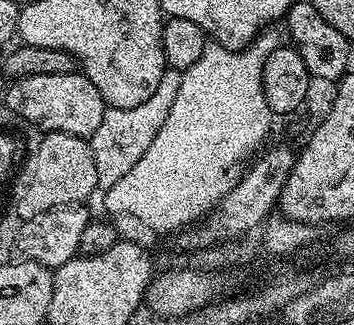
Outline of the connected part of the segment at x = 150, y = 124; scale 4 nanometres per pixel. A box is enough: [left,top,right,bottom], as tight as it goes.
[88,68,176,193]

